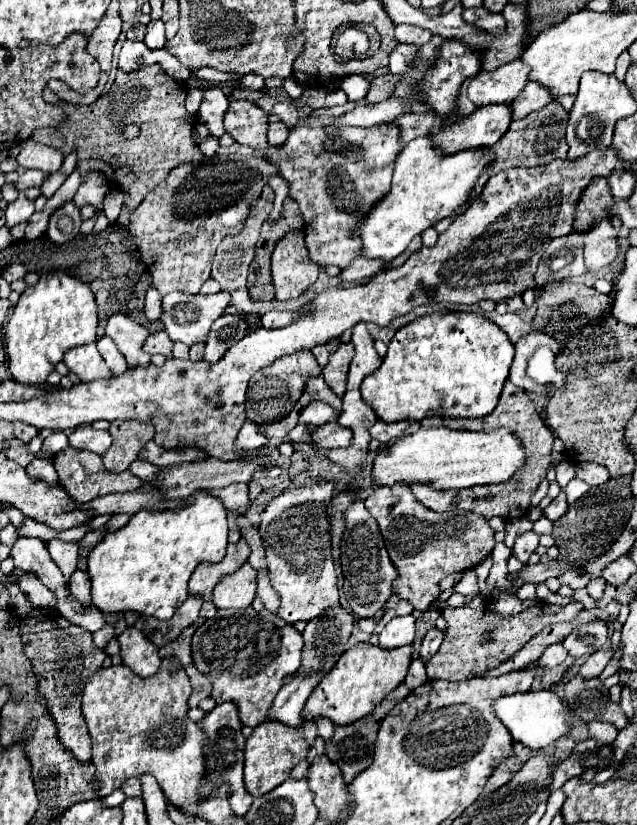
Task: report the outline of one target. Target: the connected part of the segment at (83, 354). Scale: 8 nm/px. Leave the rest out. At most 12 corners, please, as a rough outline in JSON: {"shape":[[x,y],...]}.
{"shape":[[95,344],[65,352],[63,362],[81,382],[111,378]]}

